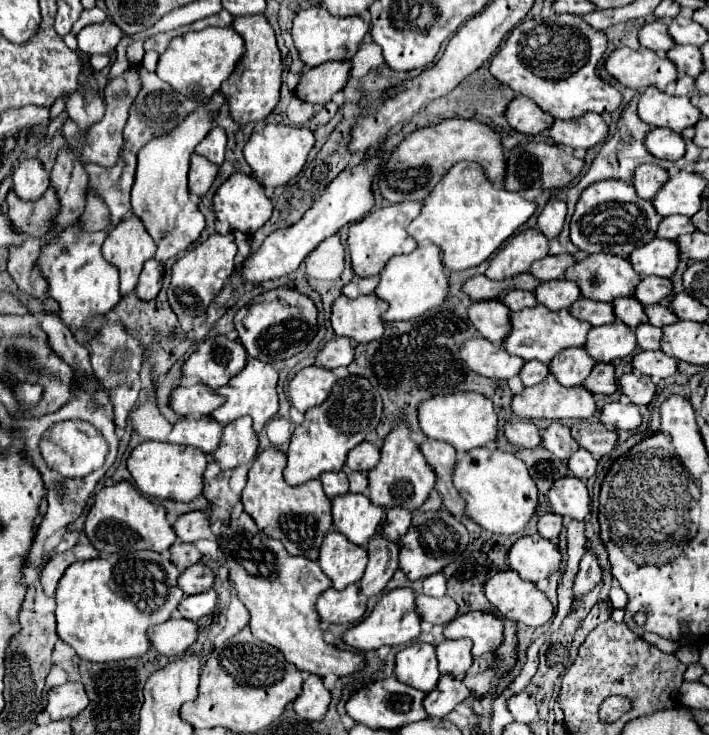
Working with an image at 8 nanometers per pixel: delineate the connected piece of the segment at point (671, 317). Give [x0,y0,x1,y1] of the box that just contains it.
[646,304,678,326]

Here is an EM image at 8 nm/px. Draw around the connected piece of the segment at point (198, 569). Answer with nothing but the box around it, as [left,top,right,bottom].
[178,564,214,596]

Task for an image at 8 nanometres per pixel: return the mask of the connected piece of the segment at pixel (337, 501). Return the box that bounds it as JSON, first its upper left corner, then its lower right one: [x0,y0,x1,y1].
[332,494,386,546]

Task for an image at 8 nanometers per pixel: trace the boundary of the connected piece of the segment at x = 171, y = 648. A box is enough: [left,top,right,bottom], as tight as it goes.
[150,616,200,658]

